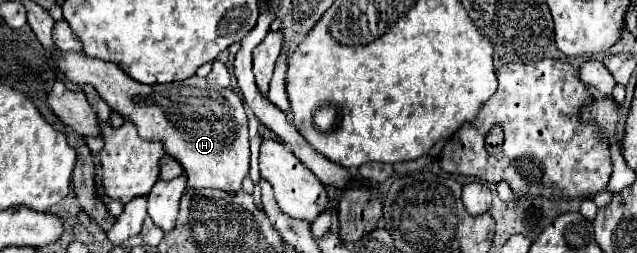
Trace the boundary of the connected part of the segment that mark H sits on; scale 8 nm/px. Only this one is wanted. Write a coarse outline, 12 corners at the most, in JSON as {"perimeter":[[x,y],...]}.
{"perimeter":[[62,52],[140,138],[162,142],[190,188],[236,192],[248,118],[206,78],[138,84],[116,64]]}

